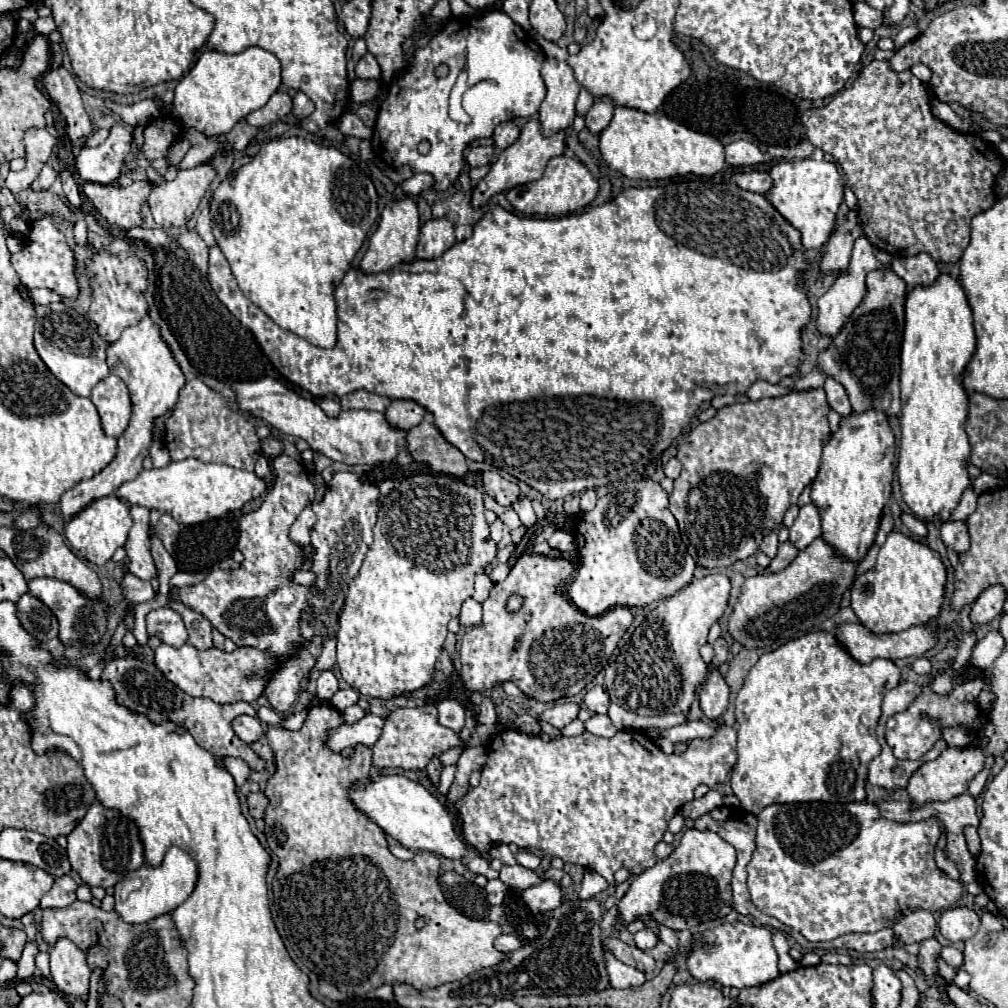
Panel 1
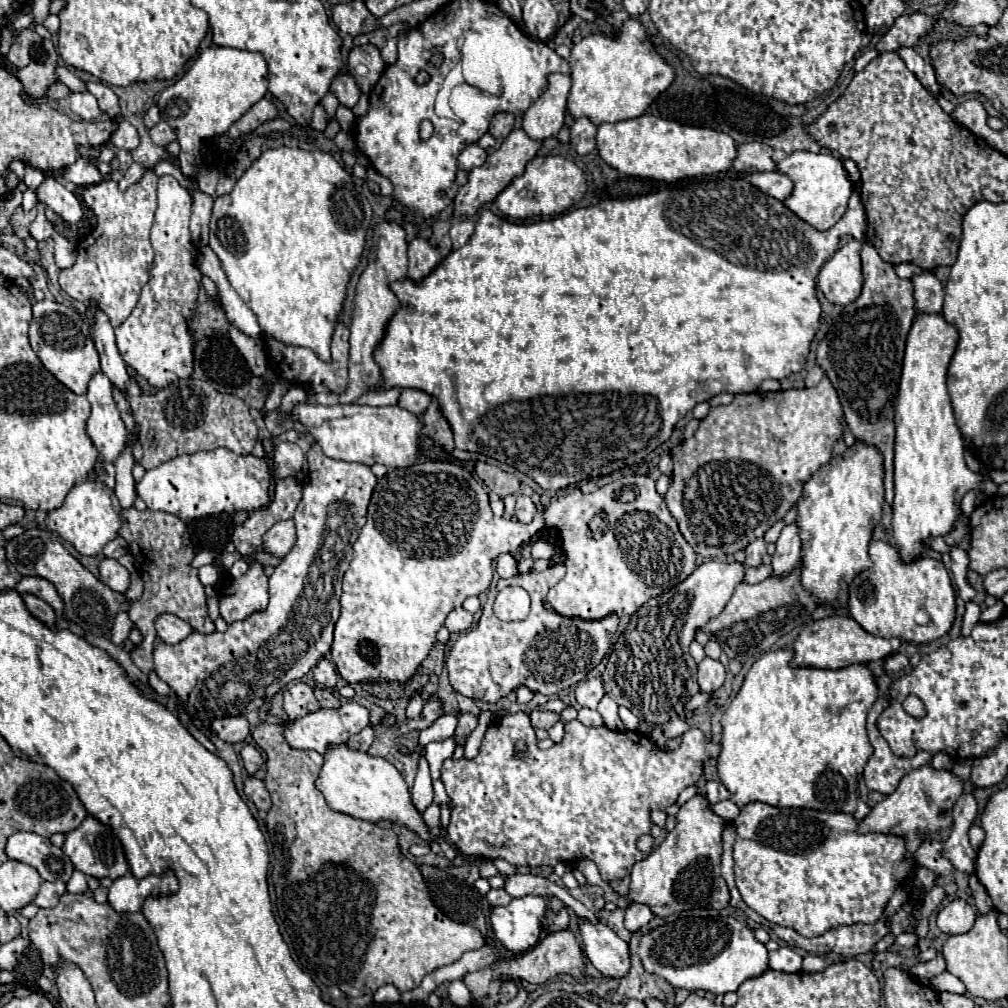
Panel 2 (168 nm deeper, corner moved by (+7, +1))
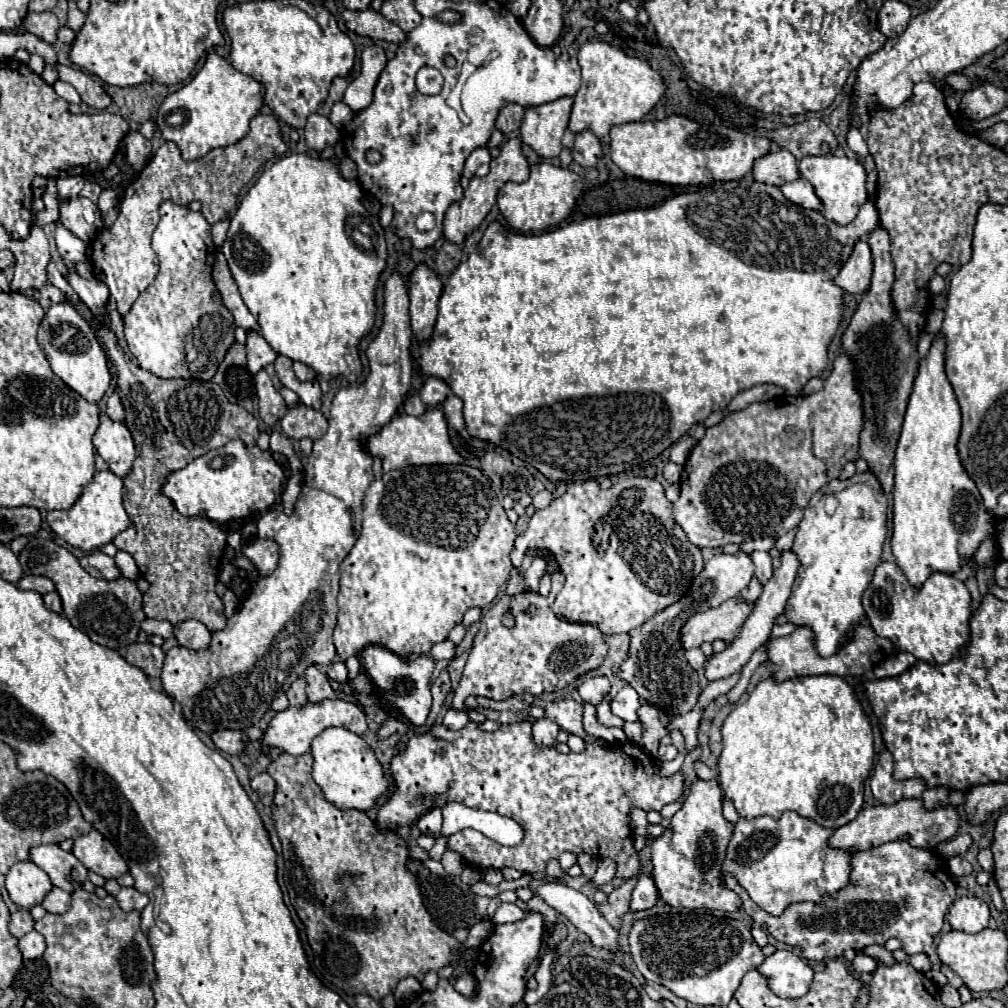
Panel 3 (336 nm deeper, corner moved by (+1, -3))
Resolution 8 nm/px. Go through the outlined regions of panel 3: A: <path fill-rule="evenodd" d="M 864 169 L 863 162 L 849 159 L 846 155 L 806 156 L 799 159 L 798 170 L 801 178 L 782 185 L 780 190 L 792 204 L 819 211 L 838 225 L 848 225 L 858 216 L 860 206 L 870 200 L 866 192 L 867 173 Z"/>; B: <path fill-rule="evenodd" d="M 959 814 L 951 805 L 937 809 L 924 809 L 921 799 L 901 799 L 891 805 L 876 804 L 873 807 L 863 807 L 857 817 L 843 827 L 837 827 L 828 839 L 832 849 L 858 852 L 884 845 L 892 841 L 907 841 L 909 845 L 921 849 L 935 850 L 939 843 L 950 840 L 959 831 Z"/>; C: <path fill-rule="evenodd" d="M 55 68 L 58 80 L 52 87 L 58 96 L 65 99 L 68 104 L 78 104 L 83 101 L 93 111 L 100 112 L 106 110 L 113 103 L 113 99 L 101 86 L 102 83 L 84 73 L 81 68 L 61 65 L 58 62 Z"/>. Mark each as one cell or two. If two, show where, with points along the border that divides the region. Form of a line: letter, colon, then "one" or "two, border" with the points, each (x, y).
A: two, border (801, 178), (805, 178), (812, 185), (815, 195), (819, 199), (821, 211)
B: one
C: two, border (58, 80), (67, 82), (82, 100)

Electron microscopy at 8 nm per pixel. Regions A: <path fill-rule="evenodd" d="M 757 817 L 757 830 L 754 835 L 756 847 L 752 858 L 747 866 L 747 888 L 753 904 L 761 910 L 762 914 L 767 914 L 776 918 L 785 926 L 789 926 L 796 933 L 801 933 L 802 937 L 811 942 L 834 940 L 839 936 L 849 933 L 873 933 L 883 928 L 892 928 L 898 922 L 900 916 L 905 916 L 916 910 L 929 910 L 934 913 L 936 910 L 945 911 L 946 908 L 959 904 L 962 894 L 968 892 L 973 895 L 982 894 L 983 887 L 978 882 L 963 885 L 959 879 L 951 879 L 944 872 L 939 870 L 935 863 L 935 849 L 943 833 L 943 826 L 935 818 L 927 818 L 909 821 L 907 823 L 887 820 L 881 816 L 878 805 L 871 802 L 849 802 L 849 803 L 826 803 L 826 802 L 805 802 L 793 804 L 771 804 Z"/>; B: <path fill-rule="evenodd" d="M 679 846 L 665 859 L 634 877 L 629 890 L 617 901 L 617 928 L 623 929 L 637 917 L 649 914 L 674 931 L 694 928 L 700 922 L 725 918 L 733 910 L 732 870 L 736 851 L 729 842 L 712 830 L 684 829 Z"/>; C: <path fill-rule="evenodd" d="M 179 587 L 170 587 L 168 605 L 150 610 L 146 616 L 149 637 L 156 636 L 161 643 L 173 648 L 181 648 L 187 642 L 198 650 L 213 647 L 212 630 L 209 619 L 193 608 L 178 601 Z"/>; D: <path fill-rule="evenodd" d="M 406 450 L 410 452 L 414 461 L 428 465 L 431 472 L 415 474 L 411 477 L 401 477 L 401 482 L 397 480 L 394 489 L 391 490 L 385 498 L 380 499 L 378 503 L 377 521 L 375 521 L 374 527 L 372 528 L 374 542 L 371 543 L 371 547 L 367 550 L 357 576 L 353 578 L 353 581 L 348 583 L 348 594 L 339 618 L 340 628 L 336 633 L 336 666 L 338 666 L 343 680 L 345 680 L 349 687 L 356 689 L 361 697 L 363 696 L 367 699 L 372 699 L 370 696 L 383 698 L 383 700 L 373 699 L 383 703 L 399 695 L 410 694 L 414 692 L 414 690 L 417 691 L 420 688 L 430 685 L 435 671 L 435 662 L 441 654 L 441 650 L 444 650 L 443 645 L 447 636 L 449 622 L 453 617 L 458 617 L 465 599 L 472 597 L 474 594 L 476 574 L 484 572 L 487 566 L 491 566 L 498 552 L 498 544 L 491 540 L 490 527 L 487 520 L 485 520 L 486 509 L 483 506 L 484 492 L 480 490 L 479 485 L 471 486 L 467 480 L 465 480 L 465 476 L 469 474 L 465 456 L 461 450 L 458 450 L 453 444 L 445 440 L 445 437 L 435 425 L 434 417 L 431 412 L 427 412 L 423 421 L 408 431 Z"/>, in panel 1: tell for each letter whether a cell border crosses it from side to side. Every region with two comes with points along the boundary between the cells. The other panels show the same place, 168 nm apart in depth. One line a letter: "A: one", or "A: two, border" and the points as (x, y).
A: one
B: one
C: two, border (168, 604), (184, 620), (188, 641)
D: two, border (431, 472), (449, 473), (453, 476), (464, 478)

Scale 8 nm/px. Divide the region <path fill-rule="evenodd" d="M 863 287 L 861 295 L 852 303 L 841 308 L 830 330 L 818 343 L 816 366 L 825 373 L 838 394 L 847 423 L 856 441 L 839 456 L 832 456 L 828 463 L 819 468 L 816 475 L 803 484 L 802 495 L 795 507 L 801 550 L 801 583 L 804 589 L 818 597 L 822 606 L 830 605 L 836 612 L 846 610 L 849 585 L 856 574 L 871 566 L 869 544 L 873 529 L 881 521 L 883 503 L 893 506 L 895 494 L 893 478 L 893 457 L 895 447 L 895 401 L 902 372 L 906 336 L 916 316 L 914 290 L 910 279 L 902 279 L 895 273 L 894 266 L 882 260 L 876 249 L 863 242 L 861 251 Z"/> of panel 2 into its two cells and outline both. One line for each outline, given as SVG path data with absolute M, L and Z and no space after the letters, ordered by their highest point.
M863 242L861 251L861 271L863 287L861 295L852 303L841 308L830 330L818 343L816 366L825 373L838 394L843 410L843 420L847 423L856 440L871 443L881 451L884 461L885 501L893 506L895 494L893 478L893 457L895 447L895 401L902 372L906 336L916 316L914 290L910 279L902 279L895 273L894 266L882 260L876 249L868 242Z
M856 440L851 447L839 456L832 456L828 463L819 468L816 475L803 484L802 495L795 507L801 550L801 583L804 589L818 597L822 606L830 605L836 612L846 610L849 598L849 585L856 574L871 566L869 544L873 529L881 521L882 506L885 503L884 461L881 451L871 443Z

